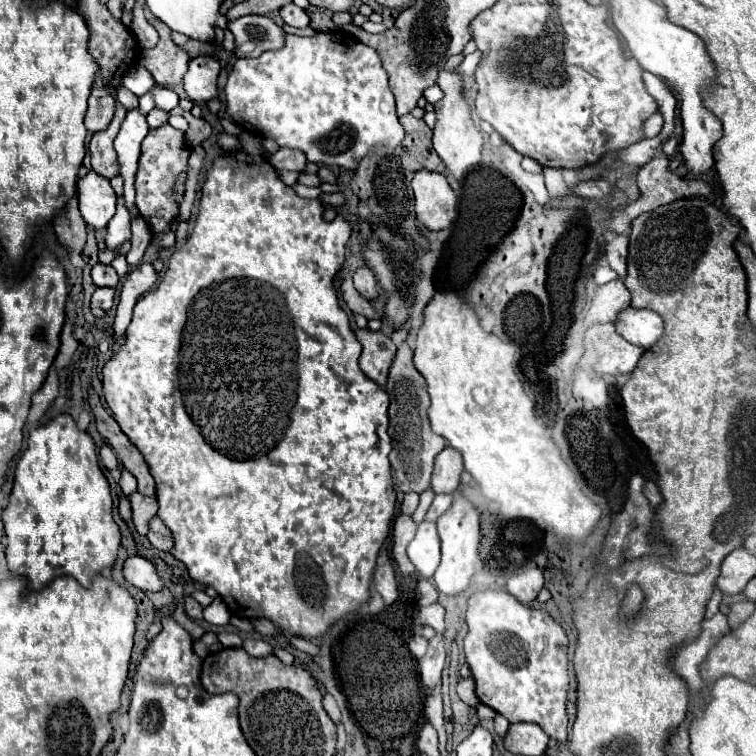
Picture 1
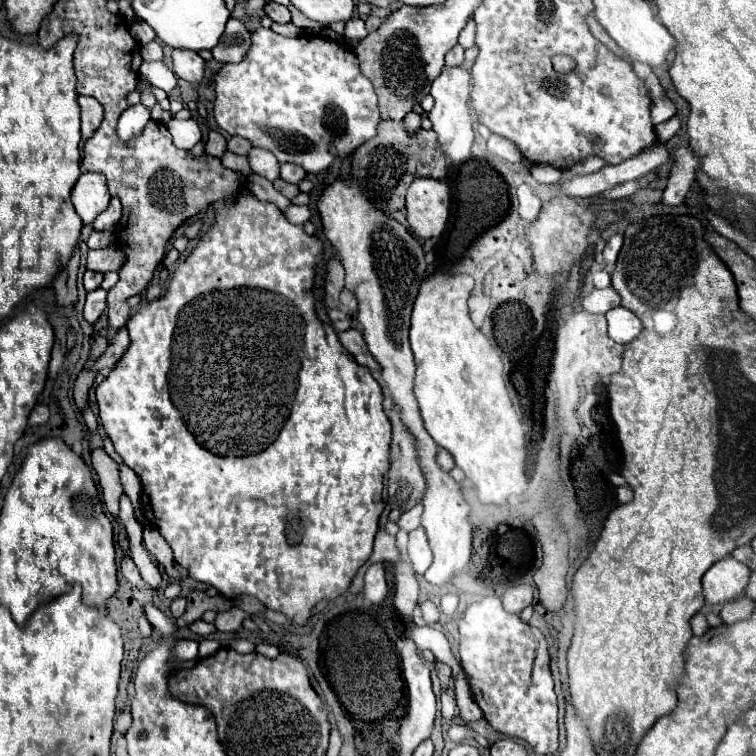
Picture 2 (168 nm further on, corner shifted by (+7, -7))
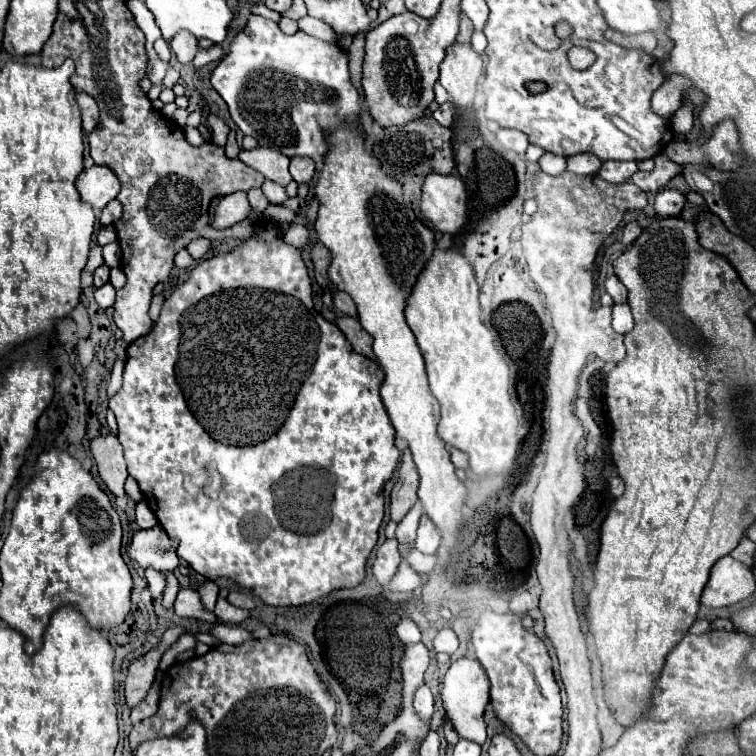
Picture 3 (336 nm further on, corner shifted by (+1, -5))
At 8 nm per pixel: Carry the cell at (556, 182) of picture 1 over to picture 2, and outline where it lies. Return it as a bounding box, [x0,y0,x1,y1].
[530,166,562,184]

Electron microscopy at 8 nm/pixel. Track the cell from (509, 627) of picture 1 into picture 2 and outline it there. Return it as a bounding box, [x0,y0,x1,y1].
[460,596,558,754]

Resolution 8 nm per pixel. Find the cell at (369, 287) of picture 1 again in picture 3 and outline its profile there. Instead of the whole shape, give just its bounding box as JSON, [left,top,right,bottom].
[334,292,356,316]

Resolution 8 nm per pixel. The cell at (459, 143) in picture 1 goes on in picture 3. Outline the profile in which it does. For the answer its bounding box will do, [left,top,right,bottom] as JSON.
[440,42,482,108]

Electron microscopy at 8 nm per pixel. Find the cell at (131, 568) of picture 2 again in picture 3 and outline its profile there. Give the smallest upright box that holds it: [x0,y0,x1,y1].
[130,524,178,572]

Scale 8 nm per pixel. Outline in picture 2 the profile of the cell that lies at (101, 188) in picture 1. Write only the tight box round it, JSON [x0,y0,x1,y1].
[72,174,110,224]

